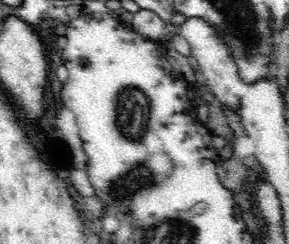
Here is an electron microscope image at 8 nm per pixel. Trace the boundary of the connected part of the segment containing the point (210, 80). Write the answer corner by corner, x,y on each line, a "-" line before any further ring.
200,18
186,19
184,24
180,24
178,27
178,34
186,38
186,43
190,47
192,58
196,60
196,64
199,66
199,72
204,77
204,84
200,86
194,86
195,90
199,91
200,95
203,91
211,92
214,95
215,100
220,102
220,106
223,108
231,108
236,112
240,108
240,98
238,94
242,92
242,88
246,86
246,83
240,79
238,67
235,60
232,58
231,52
226,43
222,41
221,36
216,32
216,29
212,28
210,24
206,23
206,20

